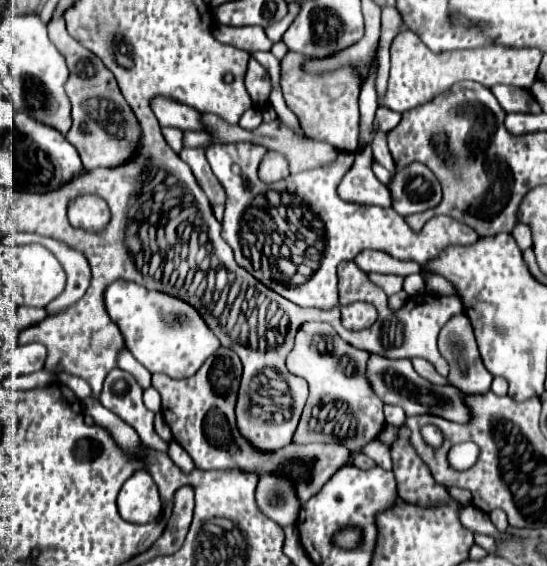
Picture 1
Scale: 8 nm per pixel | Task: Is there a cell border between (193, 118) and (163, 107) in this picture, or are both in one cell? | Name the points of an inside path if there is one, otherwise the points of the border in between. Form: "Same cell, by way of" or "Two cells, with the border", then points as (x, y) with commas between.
Same cell, by way of (185, 124)

